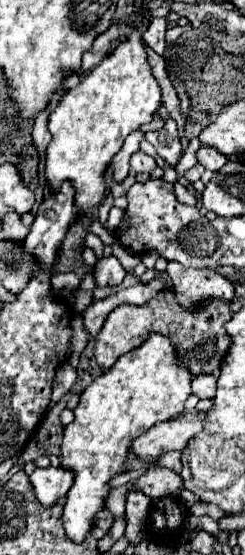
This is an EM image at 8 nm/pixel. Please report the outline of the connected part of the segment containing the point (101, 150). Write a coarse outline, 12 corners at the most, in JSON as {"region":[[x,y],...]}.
{"region":[[132,32],[50,112],[50,190],[106,194],[160,86]]}

